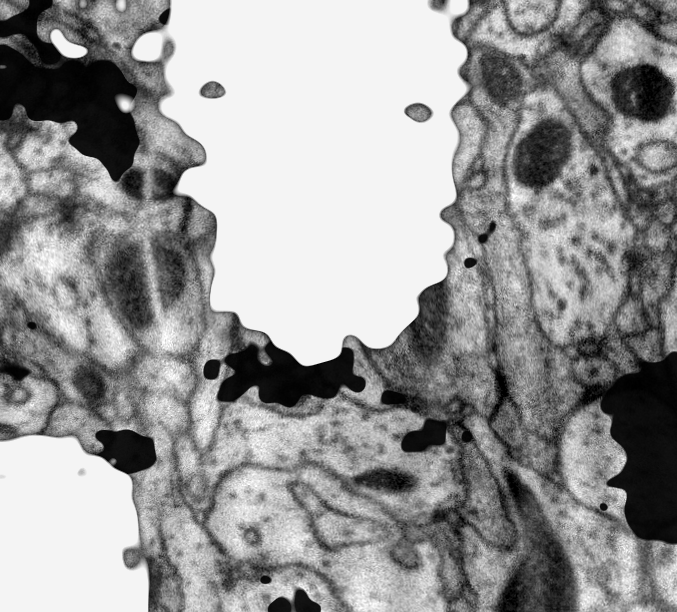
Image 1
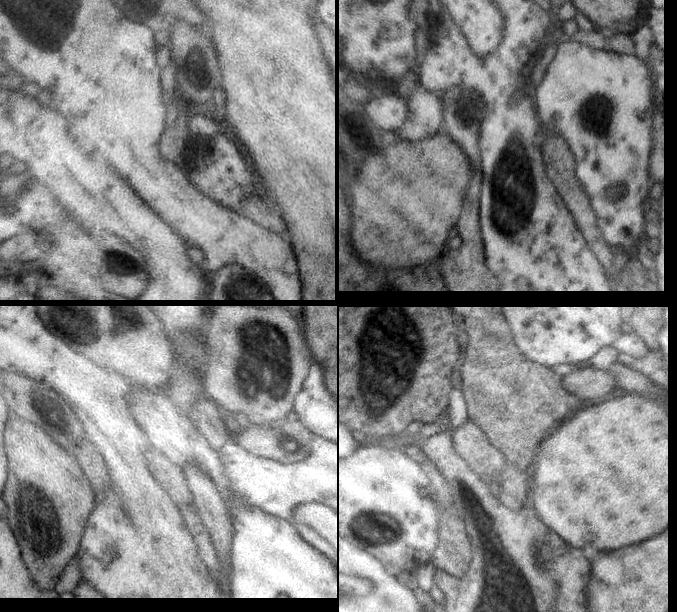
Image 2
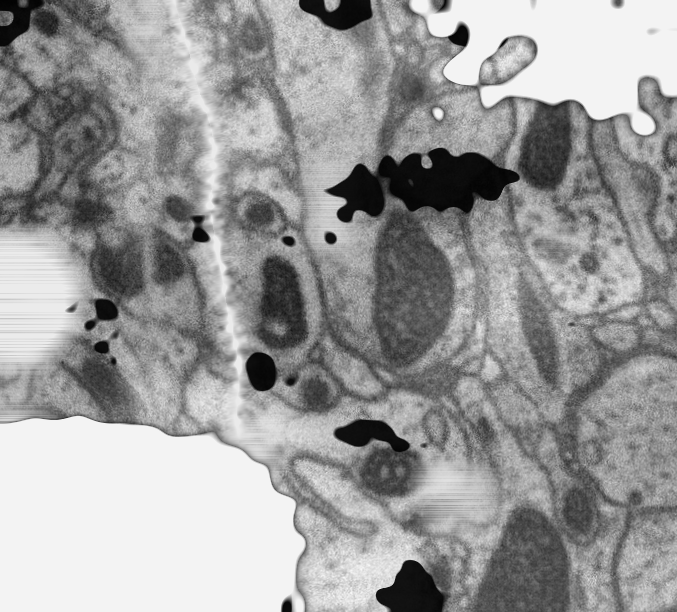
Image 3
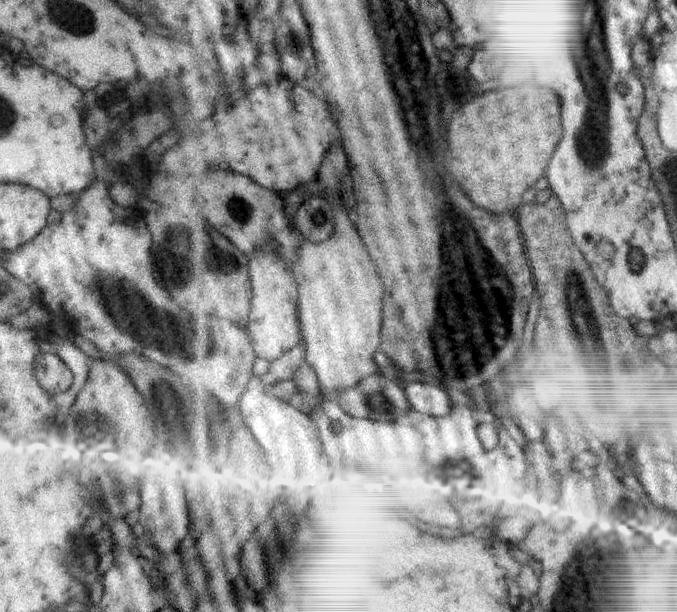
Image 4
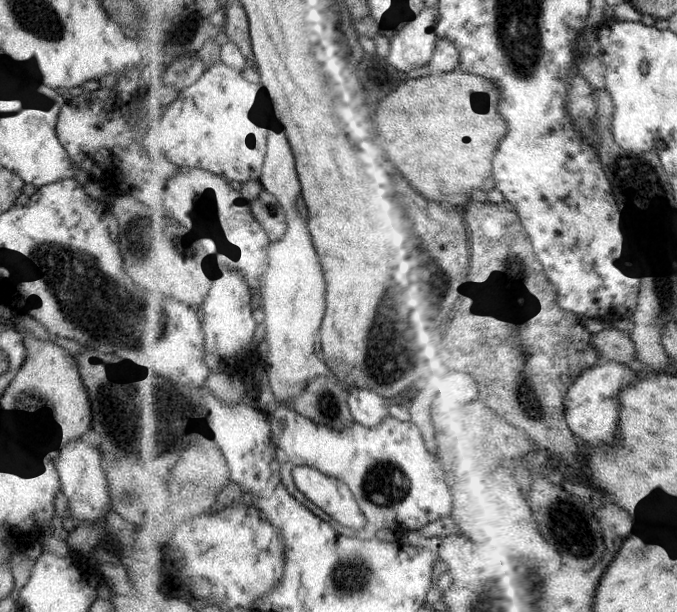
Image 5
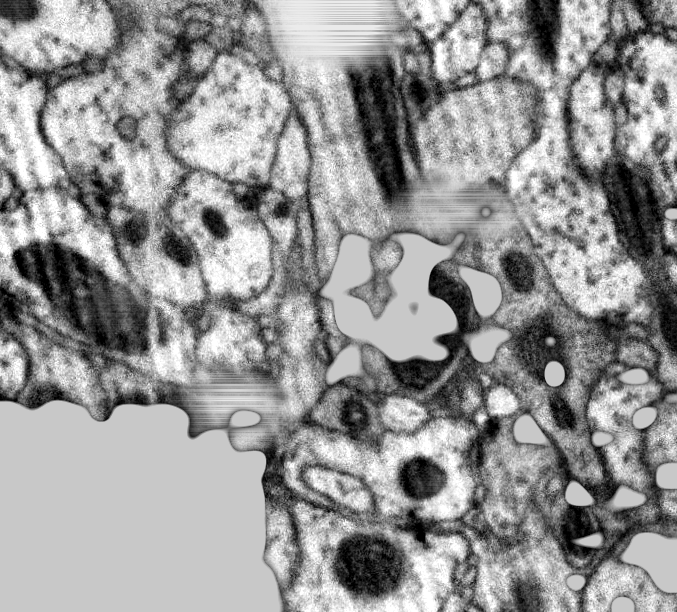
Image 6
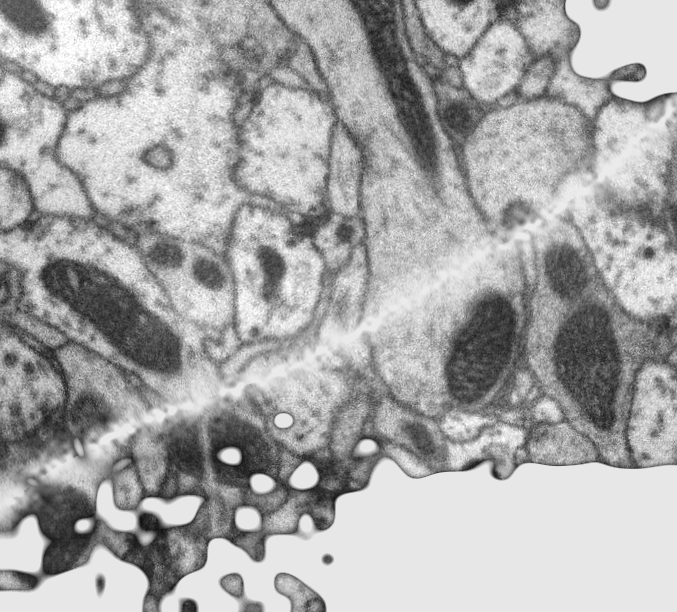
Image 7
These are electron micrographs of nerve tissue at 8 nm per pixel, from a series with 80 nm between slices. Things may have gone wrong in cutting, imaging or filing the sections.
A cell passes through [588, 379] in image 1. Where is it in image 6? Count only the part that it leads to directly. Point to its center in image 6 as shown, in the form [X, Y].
[640, 354]

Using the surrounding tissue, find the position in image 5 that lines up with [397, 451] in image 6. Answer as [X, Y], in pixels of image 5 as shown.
[371, 453]

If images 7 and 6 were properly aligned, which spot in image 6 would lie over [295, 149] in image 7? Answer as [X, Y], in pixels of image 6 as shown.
[243, 120]

